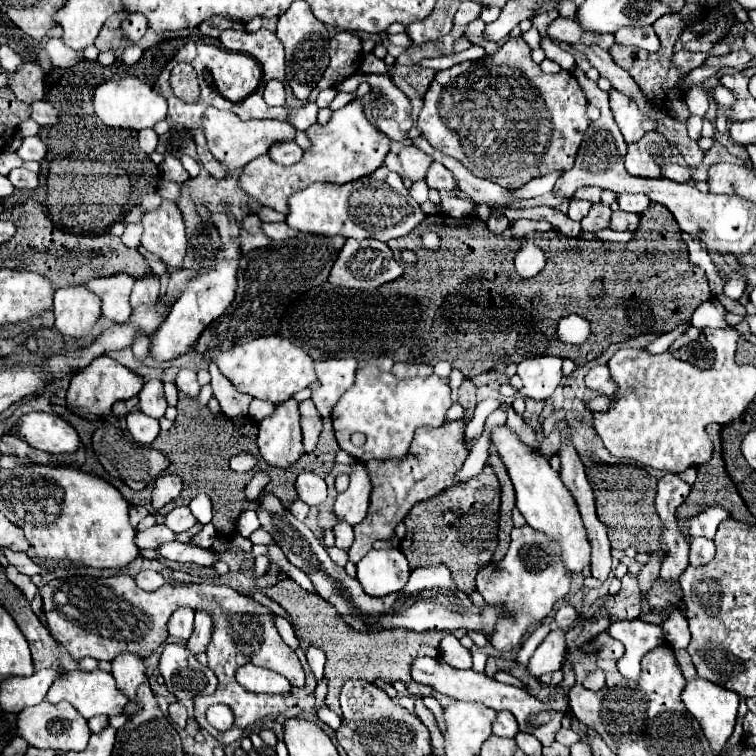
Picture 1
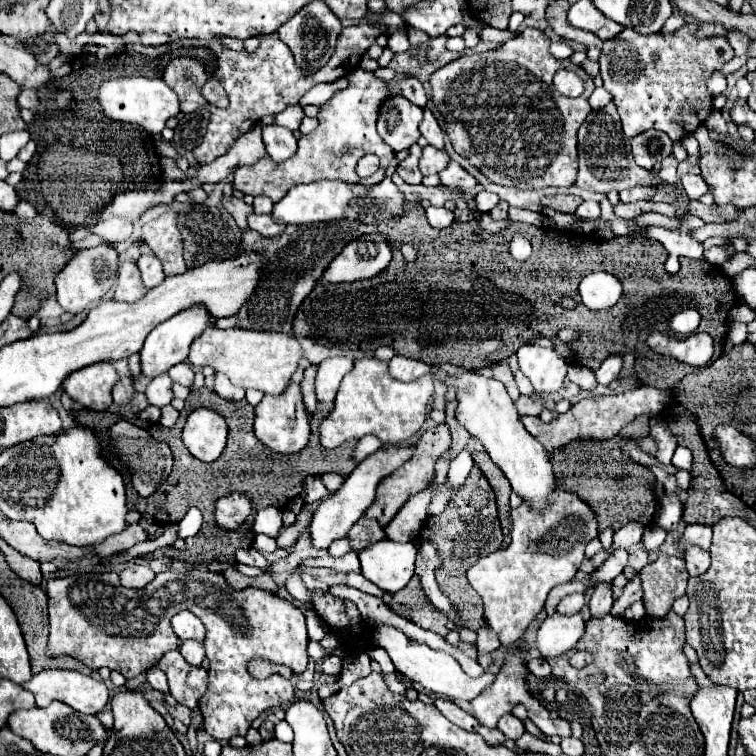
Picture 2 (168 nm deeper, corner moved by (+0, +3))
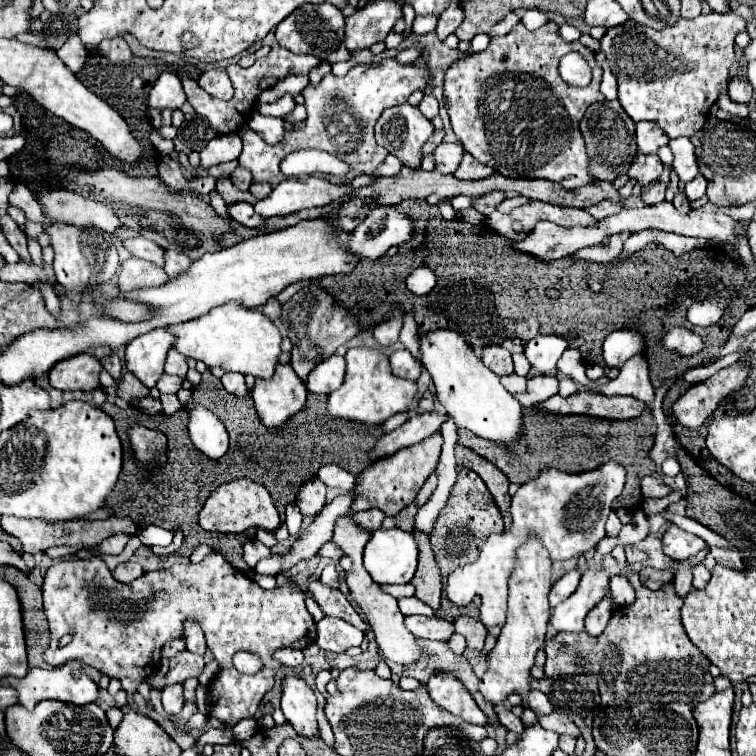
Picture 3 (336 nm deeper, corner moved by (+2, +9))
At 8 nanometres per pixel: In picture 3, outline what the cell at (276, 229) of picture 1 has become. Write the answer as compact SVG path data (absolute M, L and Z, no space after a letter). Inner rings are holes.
M233 202L227 206L227 212L233 220L237 220L239 224L247 226L247 228L255 228L263 224L263 218L259 214L255 214L253 206L247 202Z

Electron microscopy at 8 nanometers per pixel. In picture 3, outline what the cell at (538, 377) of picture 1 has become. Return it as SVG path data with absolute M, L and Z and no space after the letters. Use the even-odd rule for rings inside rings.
M535 336L527 348L525 348L525 356L529 358L531 366L535 368L535 372L539 374L555 374L557 368L557 360L561 358L561 354L567 350L569 342L563 336Z

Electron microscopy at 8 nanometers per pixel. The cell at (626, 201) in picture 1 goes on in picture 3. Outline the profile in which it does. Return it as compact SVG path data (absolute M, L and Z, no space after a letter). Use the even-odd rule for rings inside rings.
M637 154L629 170L633 170L633 174L637 176L639 182L643 182L645 186L651 186L651 184L655 184L659 180L659 176L663 172L663 164L661 164L657 154L655 156L653 154ZM639 156L649 156L649 158L643 160Z

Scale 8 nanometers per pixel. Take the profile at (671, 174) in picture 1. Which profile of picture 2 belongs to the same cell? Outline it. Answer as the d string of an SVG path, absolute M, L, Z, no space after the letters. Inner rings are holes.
M691 172L683 174L679 182L681 182L683 190L687 192L687 196L693 198L693 200L699 200L699 198L709 190L707 184L705 184L705 180L703 180L701 176L697 176L697 174L691 174Z

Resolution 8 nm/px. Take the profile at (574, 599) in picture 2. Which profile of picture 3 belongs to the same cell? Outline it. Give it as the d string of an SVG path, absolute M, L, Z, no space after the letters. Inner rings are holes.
M575 566L575 568L567 570L567 572L553 584L551 594L549 594L549 604L551 604L551 608L555 608L559 602L563 602L565 598L569 598L569 596L577 590L579 578L581 578L581 572L579 572L579 568Z

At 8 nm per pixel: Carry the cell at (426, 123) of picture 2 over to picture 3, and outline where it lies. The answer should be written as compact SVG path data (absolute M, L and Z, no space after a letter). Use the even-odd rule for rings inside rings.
M425 94L423 96L423 100L421 100L421 104L419 104L419 110L423 112L423 116L425 118L433 118L435 114L437 114L437 100L435 100L435 96L431 96L431 94Z

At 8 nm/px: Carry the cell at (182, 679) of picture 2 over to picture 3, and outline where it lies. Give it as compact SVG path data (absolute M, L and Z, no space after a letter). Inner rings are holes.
M173 684L169 688L163 690L163 708L167 714L179 714L183 708L183 686L181 684Z

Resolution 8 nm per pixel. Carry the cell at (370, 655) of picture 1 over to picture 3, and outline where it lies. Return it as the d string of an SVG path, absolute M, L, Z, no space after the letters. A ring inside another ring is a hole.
M413 530L413 534L419 544L419 568L411 584L415 586L415 596L427 606L431 606L433 610L437 610L441 604L441 574L437 568L429 538L419 530Z

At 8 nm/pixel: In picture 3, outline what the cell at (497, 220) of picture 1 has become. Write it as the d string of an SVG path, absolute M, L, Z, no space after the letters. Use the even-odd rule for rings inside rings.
M489 192L489 194L485 194L485 196L477 196L473 208L479 210L479 212L485 216L485 214L493 212L493 210L497 208L497 204L499 204L503 198L505 198L503 192Z

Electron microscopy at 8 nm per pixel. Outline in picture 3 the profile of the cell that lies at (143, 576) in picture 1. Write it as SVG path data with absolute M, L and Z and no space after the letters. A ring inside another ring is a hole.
M125 562L125 564L119 564L115 570L113 570L113 576L123 582L123 584L129 584L133 582L135 578L143 576L143 568L139 562Z

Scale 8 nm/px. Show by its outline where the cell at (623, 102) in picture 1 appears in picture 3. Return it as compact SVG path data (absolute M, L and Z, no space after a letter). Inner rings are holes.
M733 12L727 14L701 14L693 20L681 18L673 28L653 30L639 22L625 22L621 26L609 28L601 38L601 50L605 52L613 74L619 80L619 102L623 110L633 118L633 122L651 120L659 124L669 138L693 136L705 122L711 106L717 98L727 92L729 68L735 62L735 37L737 32L745 30L745 20Z

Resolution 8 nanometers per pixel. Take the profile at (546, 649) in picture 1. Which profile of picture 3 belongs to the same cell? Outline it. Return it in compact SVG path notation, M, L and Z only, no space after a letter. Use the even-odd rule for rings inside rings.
M591 566L583 572L581 582L567 598L551 612L551 624L559 632L581 632L583 630L583 618L587 612L599 604L605 598L605 592L609 588L611 574L605 566Z

